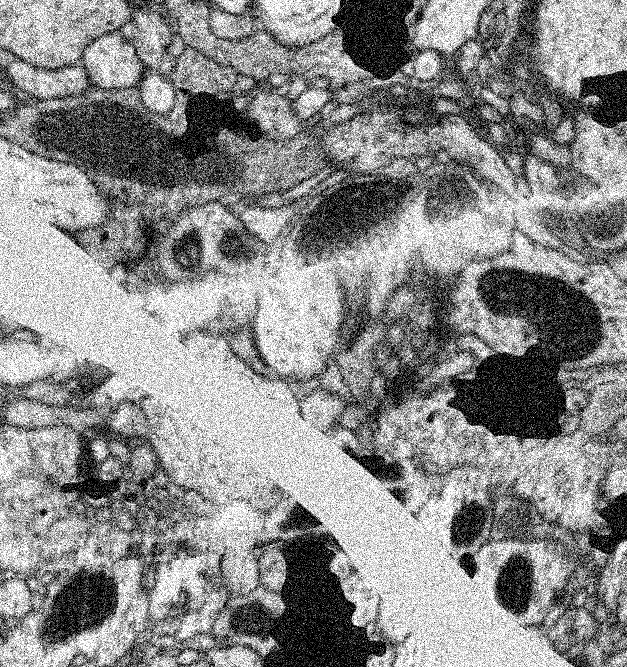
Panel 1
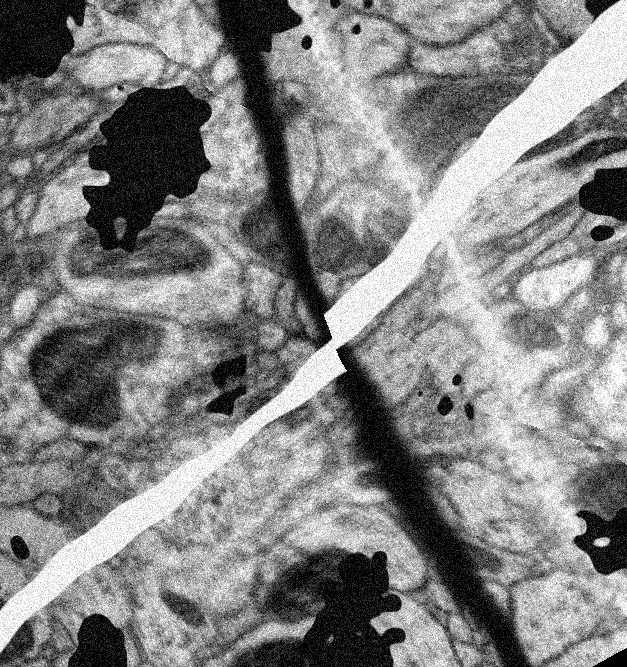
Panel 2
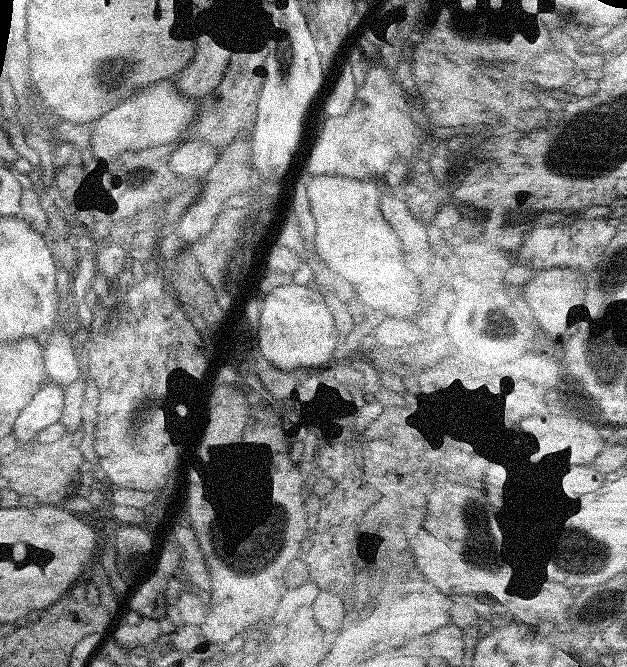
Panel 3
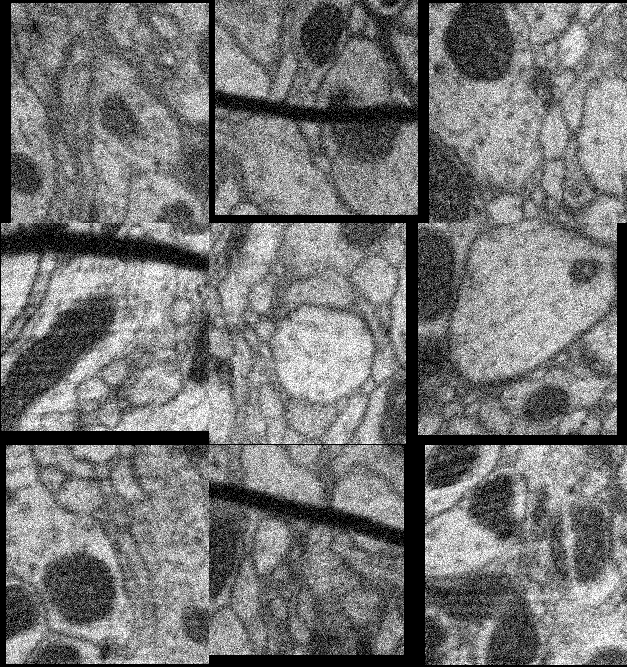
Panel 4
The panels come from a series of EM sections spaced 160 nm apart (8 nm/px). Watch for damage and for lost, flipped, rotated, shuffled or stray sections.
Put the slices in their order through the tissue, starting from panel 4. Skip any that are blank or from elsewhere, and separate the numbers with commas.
4, 3, 2, 1

